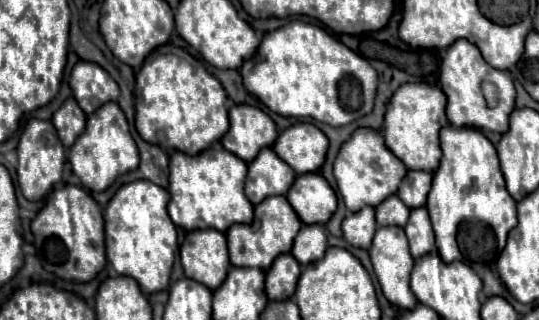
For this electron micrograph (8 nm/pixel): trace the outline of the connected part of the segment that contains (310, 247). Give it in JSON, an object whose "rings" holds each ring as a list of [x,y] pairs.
{"rings":[[[305,224],[303,230],[299,230],[291,254],[295,254],[299,264],[315,262],[323,258],[327,250],[327,232],[323,224]]]}

